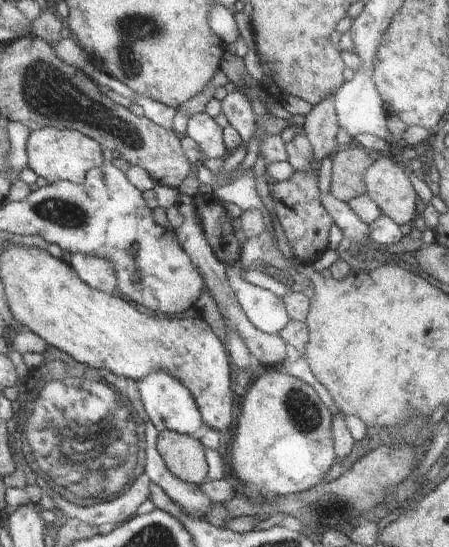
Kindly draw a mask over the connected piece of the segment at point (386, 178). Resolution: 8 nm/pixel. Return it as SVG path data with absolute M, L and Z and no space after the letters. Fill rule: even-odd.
M382 156L365 171L366 194L399 226L412 224L421 205L412 182L394 157Z

